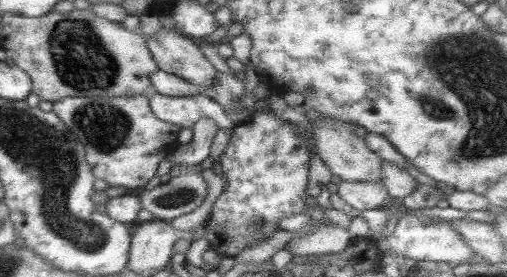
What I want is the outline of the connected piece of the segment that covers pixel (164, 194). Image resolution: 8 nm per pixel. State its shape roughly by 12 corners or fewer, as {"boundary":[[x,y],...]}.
{"boundary":[[186,171],[140,192],[159,220],[191,213],[207,195],[202,175]]}

